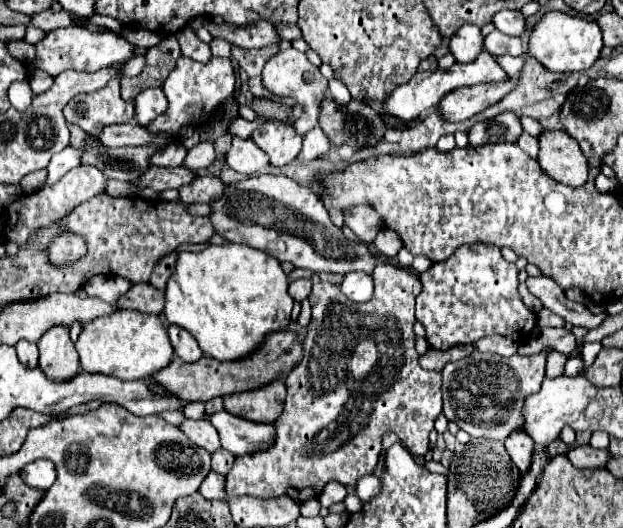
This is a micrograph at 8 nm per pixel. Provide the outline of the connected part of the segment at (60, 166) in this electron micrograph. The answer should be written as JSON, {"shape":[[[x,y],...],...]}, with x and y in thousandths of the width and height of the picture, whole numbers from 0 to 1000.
{"shape":[[[108,277],[101,288],[88,292],[75,314],[75,326],[79,326],[79,337],[75,337],[75,348],[85,348],[91,345],[104,326],[111,326],[117,314],[130,311],[130,292],[133,292],[133,280],[124,280],[124,277]]]}

